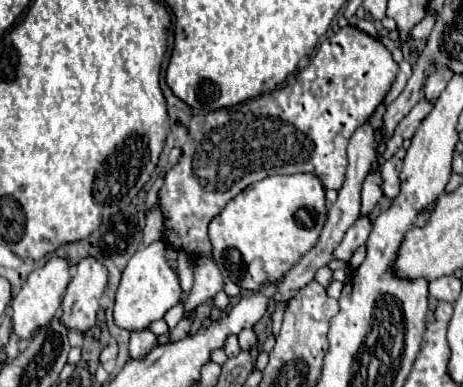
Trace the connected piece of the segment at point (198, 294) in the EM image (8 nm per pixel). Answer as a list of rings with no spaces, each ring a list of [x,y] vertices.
[[[193,254],[193,272],[195,272],[195,282],[187,300],[183,302],[185,312],[195,310],[197,304],[213,298],[219,290],[223,290],[223,276],[211,258]]]

